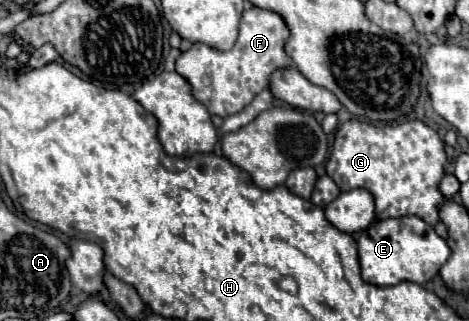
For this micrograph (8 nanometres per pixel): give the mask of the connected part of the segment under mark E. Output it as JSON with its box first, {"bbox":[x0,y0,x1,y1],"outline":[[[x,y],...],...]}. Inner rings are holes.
{"bbox":[356,216,452,286],"outline":[[[418,216],[376,220],[358,234],[356,242],[362,278],[374,286],[394,286],[400,282],[416,282],[424,286],[432,276],[438,274],[440,266],[452,254],[446,240],[442,240],[434,228]],[[410,230],[418,230],[418,234],[412,234]]]}

